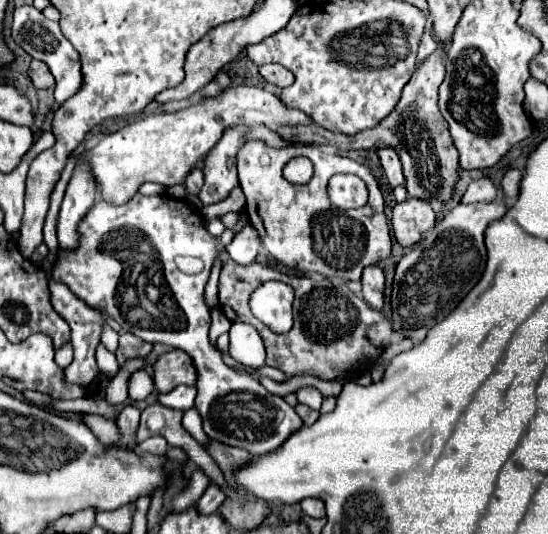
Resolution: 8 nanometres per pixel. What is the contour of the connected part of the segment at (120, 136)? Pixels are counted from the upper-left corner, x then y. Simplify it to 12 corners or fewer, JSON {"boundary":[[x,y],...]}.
{"boundary":[[260,87],[198,97],[106,135],[86,159],[102,199],[184,183],[238,123],[304,125]]}

